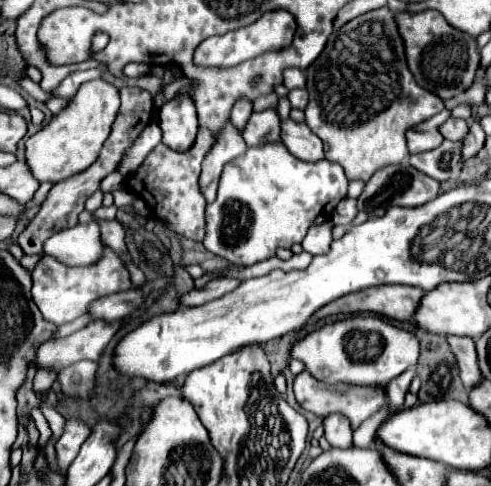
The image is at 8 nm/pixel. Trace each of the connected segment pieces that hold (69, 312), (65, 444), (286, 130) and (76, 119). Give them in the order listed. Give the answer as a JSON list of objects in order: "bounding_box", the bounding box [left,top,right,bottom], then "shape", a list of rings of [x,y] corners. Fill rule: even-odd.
[{"bounding_box":[32,247,130,325],"shape":[[[104,247],[100,261],[92,265],[84,265],[84,267],[60,265],[60,261],[56,261],[54,257],[44,255],[32,271],[32,281],[34,281],[32,285],[34,303],[38,305],[42,317],[54,325],[70,323],[82,313],[88,313],[90,305],[98,297],[106,297],[106,295],[130,289],[130,275],[124,265],[124,259],[112,247]]]},{"bounding_box":[56,421,90,465],"shape":[[[66,421],[62,437],[56,441],[56,459],[60,465],[70,465],[80,445],[90,435],[90,429],[80,421]]]},{"bounding_box":[282,119,322,161],"shape":[[[292,119],[282,121],[282,143],[286,149],[302,161],[322,161],[322,141],[308,129],[306,123],[294,123]]]},{"bounding_box":[26,79,120,183],"shape":[[[104,79],[84,83],[72,97],[70,105],[54,115],[54,119],[44,125],[38,133],[26,139],[26,165],[38,183],[60,183],[84,169],[88,169],[106,141],[110,127],[116,119],[120,107],[118,89]]]}]

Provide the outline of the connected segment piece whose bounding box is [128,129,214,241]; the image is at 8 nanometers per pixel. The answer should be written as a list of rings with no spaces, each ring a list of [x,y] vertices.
[[[206,129],[198,131],[196,143],[186,153],[176,153],[160,143],[150,151],[142,167],[128,177],[128,187],[148,203],[150,211],[154,211],[160,219],[164,219],[170,229],[194,241],[202,241],[206,235],[206,221],[204,221],[206,203],[198,189],[198,177],[200,177],[202,161],[212,149],[212,145],[214,145],[214,137]]]

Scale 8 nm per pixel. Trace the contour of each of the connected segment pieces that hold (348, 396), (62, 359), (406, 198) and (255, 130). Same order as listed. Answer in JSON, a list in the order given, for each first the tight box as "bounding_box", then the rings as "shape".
[{"bounding_box":[294,371,388,429],"shape":[[[302,371],[300,375],[294,377],[294,395],[302,409],[318,417],[326,417],[328,413],[344,413],[352,421],[352,429],[358,429],[368,417],[380,411],[388,401],[386,391],[380,389],[380,385],[344,385],[344,383],[328,385],[328,383],[316,381],[308,371]]]},{"bounding_box":[34,321,120,375],"shape":[[[94,321],[68,337],[52,337],[38,347],[34,365],[36,369],[50,369],[58,375],[62,367],[70,367],[82,359],[98,361],[118,327],[120,323]]]},{"bounding_box":[358,161,440,217],"shape":[[[404,161],[400,165],[388,165],[370,177],[362,195],[358,197],[358,209],[370,213],[370,217],[380,217],[392,205],[418,207],[418,205],[424,205],[424,203],[432,201],[434,197],[438,197],[438,193],[440,193],[440,181],[416,171],[410,163]]]},{"bounding_box":[242,109,280,147],"shape":[[[266,109],[262,113],[252,113],[242,137],[248,147],[256,147],[260,143],[280,143],[280,119],[276,111]]]}]

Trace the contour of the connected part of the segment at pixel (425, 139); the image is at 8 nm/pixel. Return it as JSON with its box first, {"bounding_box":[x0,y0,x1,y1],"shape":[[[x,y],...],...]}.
{"bounding_box":[406,109,450,153],"shape":[[[444,109],[438,115],[430,117],[428,121],[424,121],[424,123],[408,129],[408,133],[406,133],[408,151],[410,153],[424,153],[424,151],[432,151],[432,149],[440,147],[442,141],[444,141],[444,137],[442,137],[442,133],[438,129],[440,129],[440,125],[448,117],[450,117],[450,111]]]}

